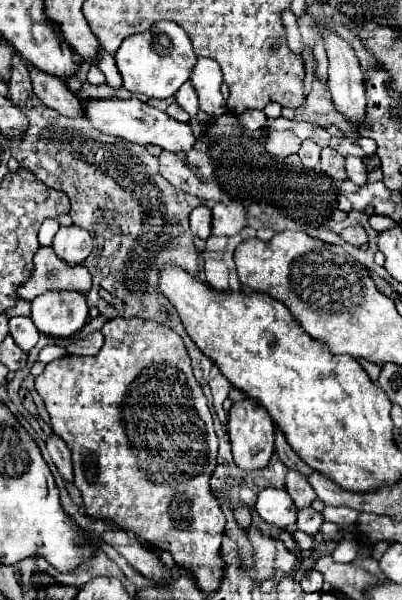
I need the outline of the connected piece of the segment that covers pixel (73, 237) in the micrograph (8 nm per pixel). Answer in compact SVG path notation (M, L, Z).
M60 226L60 230L54 236L52 248L58 254L58 258L66 260L68 264L82 264L86 256L90 254L94 242L90 238L90 232L86 228L78 226Z

